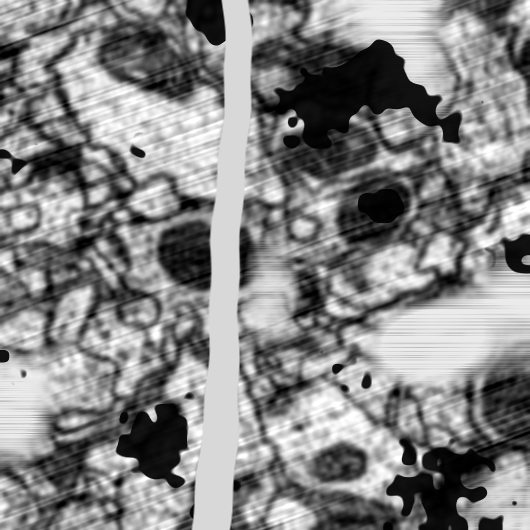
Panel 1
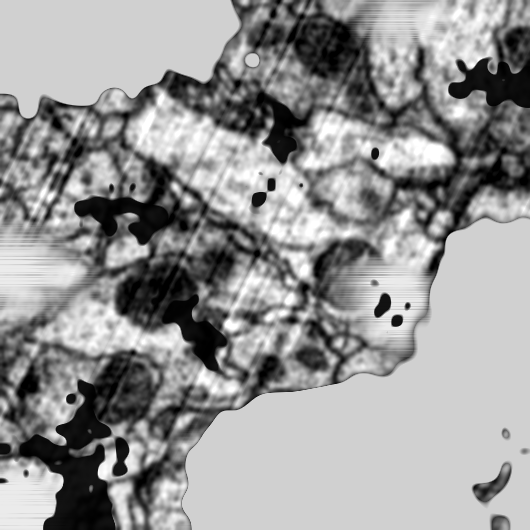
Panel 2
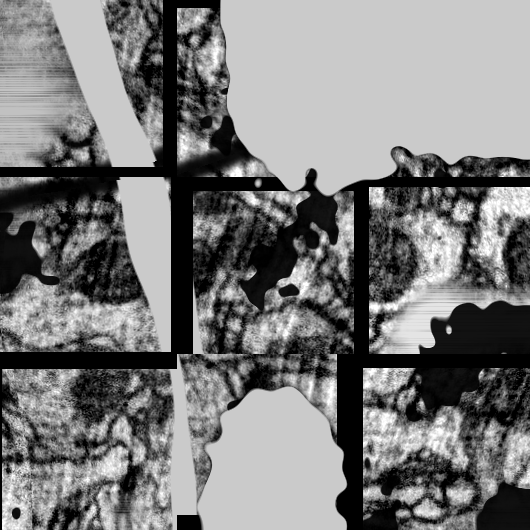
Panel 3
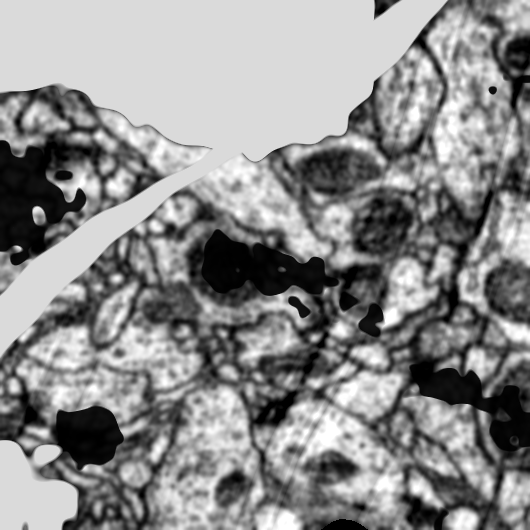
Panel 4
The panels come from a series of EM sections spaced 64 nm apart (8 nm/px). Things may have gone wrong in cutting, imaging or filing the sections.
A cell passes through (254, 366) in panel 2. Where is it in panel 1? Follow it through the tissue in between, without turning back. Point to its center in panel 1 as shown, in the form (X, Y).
(278, 333)

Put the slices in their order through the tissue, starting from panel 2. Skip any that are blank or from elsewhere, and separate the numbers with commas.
2, 3, 4, 1

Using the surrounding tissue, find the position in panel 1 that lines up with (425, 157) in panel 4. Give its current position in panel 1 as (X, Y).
(430, 142)

